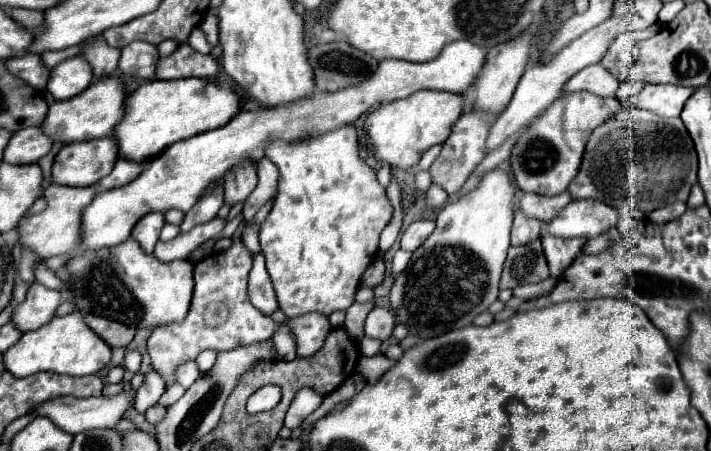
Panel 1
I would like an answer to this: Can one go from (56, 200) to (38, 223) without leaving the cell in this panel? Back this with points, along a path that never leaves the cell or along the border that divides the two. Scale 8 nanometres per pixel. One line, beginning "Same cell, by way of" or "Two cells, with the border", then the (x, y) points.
Same cell, by way of (52, 215)

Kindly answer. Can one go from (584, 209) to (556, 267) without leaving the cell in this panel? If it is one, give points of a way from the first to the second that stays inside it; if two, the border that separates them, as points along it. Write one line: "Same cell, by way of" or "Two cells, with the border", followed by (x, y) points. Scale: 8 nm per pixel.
Two cells, with the border (542, 235), (550, 234), (554, 237), (561, 237), (562, 239), (573, 239), (578, 237), (586, 239)

